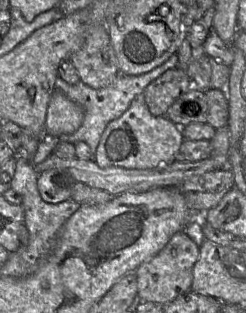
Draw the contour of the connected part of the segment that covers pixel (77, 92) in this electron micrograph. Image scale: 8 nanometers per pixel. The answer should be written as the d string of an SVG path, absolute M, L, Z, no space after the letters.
M177 54L172 55L167 61L153 70L137 75L119 74L116 79L107 87L94 89L79 81L76 84L70 85L62 80L59 76L56 78L55 89L65 94L71 101L80 105L84 110L84 119L77 131L72 134L62 135L56 141L69 142L85 142L93 154L99 144L101 135L106 126L113 120L119 118L130 106L131 102L139 96L142 96L145 88L154 80L170 69L178 68Z

